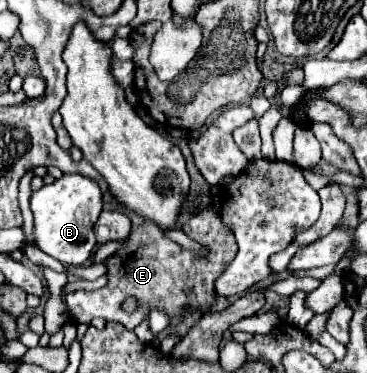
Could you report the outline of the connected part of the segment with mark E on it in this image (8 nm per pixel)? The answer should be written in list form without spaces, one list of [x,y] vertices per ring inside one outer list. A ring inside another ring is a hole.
[[[208,208],[194,216],[182,228],[190,240],[208,248],[206,256],[196,256],[192,250],[182,248],[180,244],[162,236],[162,230],[146,220],[142,226],[136,226],[130,234],[130,240],[106,260],[108,266],[108,286],[94,292],[72,292],[68,294],[68,308],[70,316],[78,324],[88,324],[92,318],[104,318],[112,322],[120,322],[126,328],[134,330],[146,310],[166,310],[170,314],[170,322],[174,324],[178,316],[188,310],[196,308],[200,312],[208,312],[208,306],[214,304],[214,280],[222,274],[226,262],[234,258],[236,244],[234,234],[222,224],[214,208]],[[126,298],[134,298],[138,308],[134,312],[126,312],[122,308]]]

